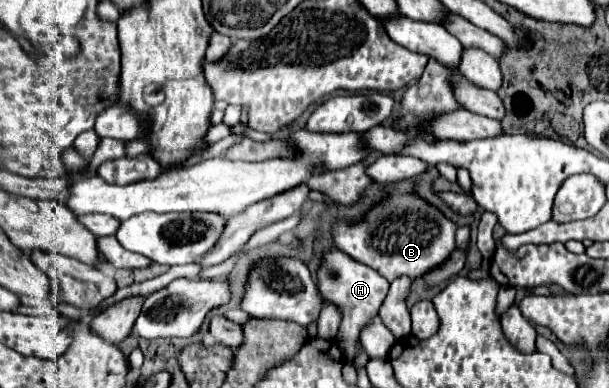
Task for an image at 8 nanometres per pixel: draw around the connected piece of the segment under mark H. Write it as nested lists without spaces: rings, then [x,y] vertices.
[[[328,247],[324,251],[322,265],[316,273],[316,283],[320,289],[320,297],[324,297],[326,303],[332,303],[340,309],[342,321],[340,321],[340,329],[336,335],[338,346],[346,357],[356,357],[356,343],[360,337],[358,333],[372,317],[378,315],[378,309],[386,297],[384,279],[380,279],[380,275],[374,269],[356,263],[352,257],[348,257],[338,247]]]

